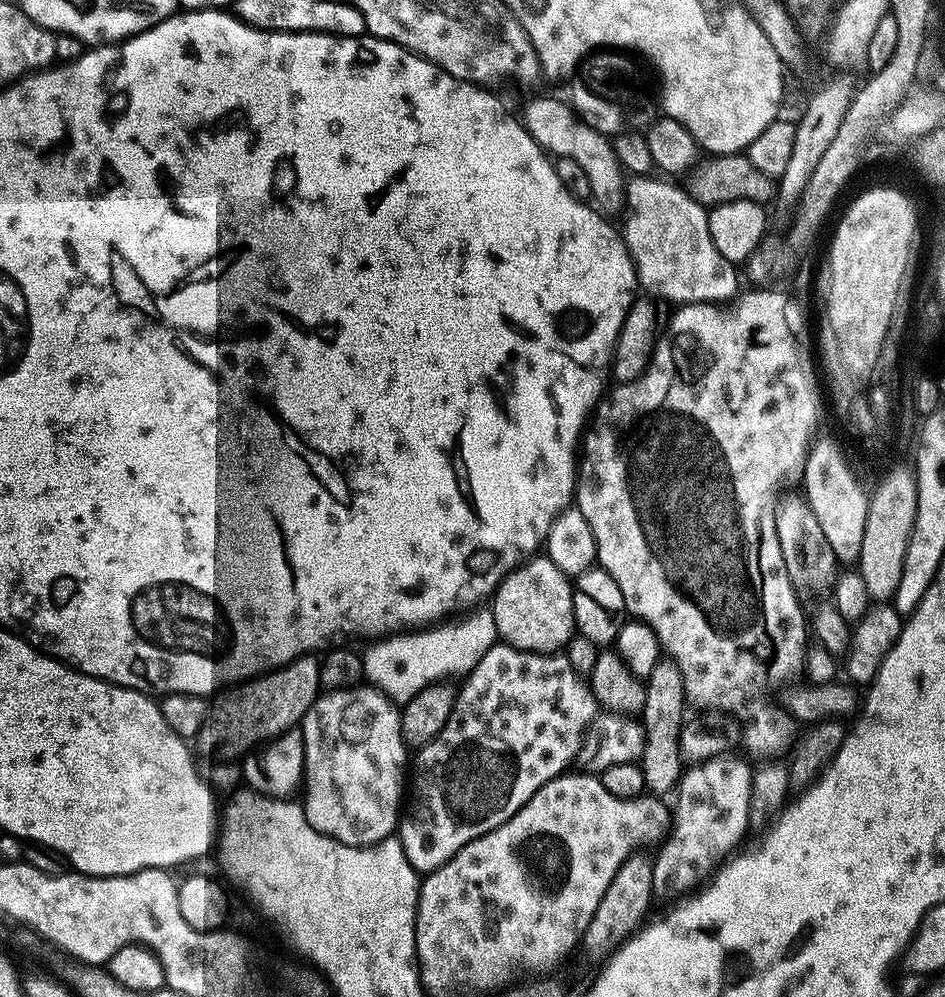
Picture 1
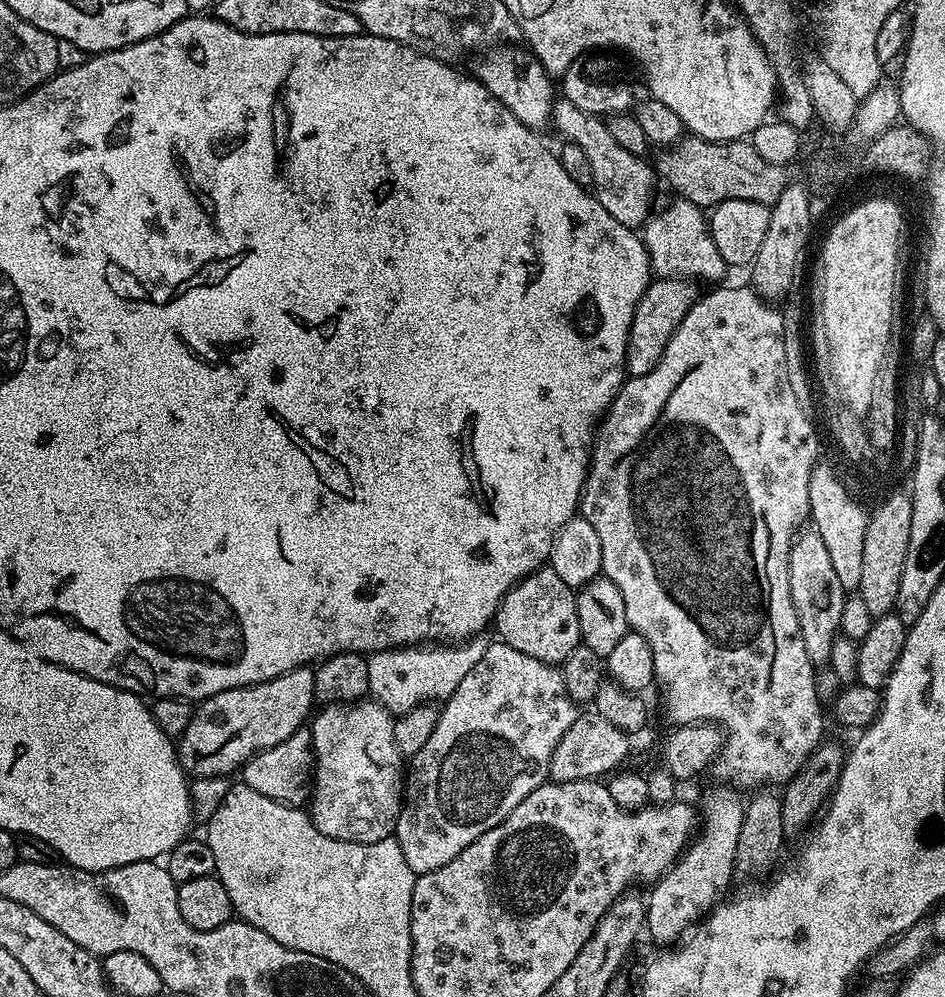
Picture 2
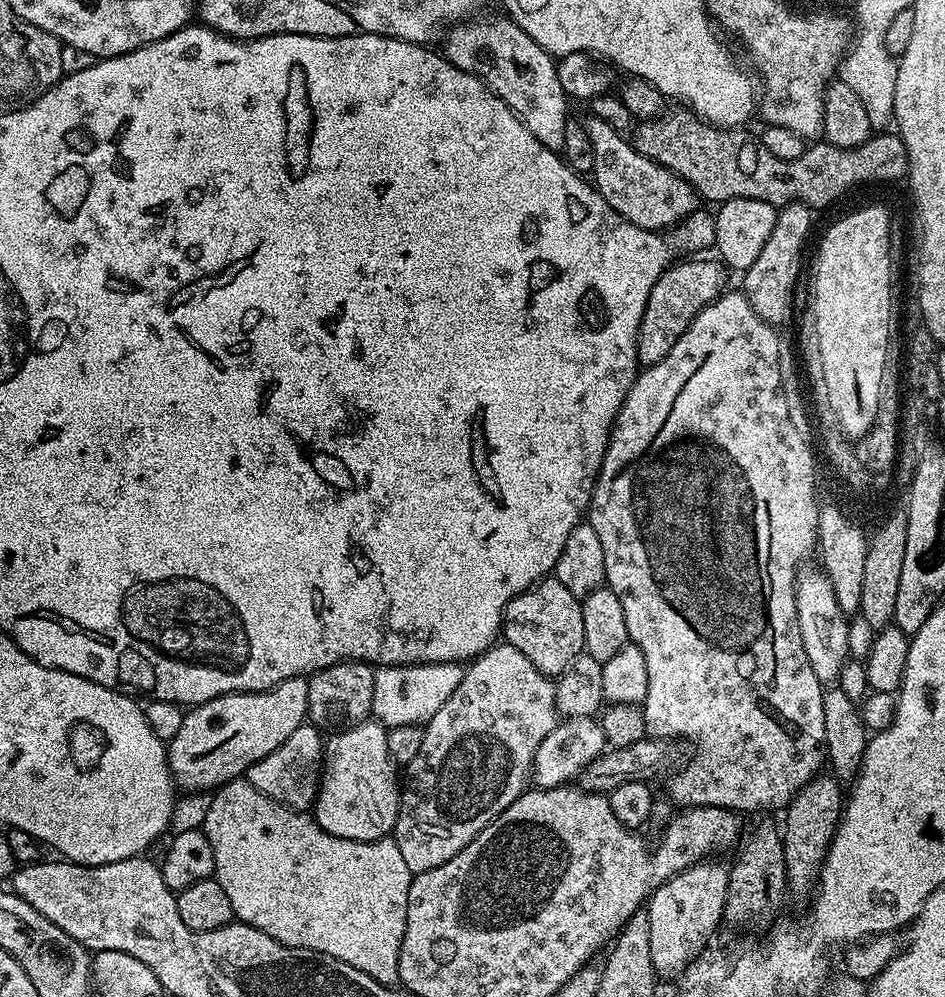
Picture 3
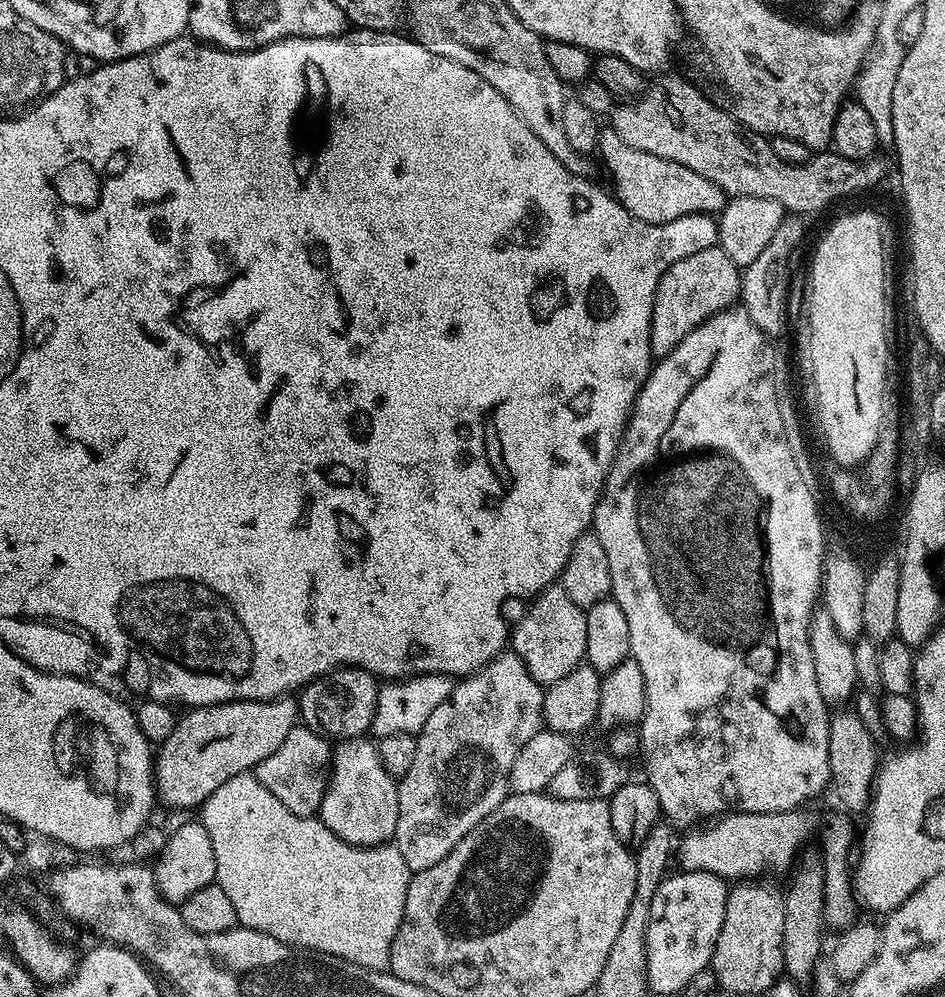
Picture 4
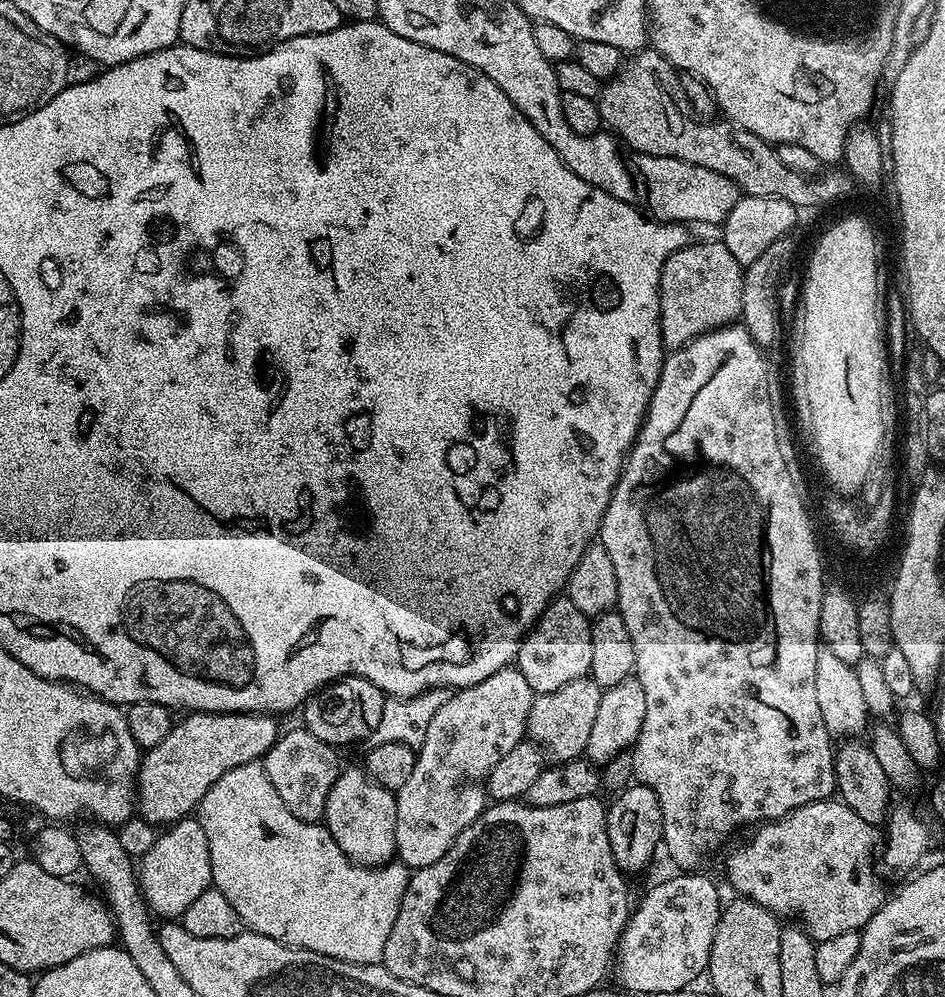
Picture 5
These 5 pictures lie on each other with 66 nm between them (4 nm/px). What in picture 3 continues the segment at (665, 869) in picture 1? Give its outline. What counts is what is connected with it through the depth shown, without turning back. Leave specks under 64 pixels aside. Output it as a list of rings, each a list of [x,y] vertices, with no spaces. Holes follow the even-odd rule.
[[[701,862],[694,865],[692,868],[688,868],[685,872],[679,872],[674,878],[667,880],[661,888],[657,888],[646,901],[646,911],[650,918],[650,958],[654,962],[654,970],[657,977],[664,978],[664,976],[673,976],[673,978],[679,977],[683,973],[684,969],[697,959],[705,951],[704,943],[712,936],[712,931],[715,930],[719,924],[722,924],[724,920],[724,907],[726,906],[726,890],[728,889],[728,868],[725,865],[712,864],[716,862]]]

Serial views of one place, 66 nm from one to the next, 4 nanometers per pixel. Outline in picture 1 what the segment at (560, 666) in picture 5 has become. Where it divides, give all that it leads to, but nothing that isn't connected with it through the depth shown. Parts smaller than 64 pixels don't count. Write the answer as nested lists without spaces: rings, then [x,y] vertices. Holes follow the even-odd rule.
[[[537,554],[524,561],[496,587],[490,597],[497,637],[519,652],[560,654],[577,635],[574,618],[573,581],[558,570],[547,555]]]

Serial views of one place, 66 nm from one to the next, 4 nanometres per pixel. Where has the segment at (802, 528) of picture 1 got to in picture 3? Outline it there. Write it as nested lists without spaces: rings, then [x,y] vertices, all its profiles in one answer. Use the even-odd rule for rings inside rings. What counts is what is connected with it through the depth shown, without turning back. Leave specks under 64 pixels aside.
[[[801,567],[796,573],[796,613],[798,614],[798,630],[802,634],[802,646],[806,650],[806,658],[810,658],[810,667],[820,679],[821,684],[832,686],[837,683],[839,672],[850,659],[848,655],[848,621],[849,617],[838,606],[838,598],[834,598],[834,586],[830,586],[830,578],[823,567]]]

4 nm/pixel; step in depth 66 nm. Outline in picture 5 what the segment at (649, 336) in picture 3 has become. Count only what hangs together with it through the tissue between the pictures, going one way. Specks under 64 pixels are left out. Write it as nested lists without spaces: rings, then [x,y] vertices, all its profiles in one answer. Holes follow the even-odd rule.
[[[719,239],[708,240],[705,244],[689,242],[685,248],[671,252],[664,259],[660,279],[660,329],[665,349],[668,352],[676,352],[708,332],[737,323],[741,319],[743,285],[744,268]]]

